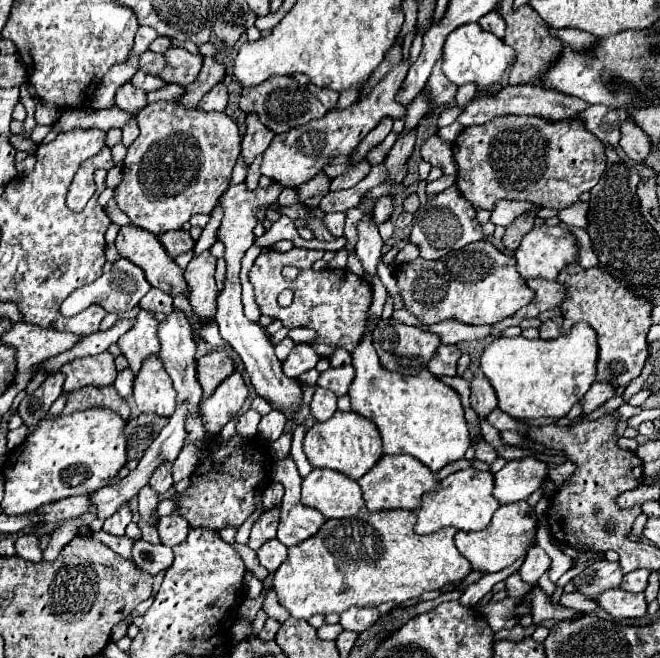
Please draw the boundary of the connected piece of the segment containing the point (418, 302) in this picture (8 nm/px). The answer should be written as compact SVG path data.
M477 241L459 251L449 251L437 261L417 257L415 261L399 265L395 277L405 309L423 325L445 319L457 319L467 325L493 325L511 317L533 299L533 291L525 287L525 279L517 275L515 259L503 255L489 241Z

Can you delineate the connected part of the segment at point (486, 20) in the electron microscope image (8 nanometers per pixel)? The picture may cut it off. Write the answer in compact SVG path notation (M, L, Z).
M489 11L485 17L481 17L479 19L479 25L485 31L495 33L499 39L503 39L503 35L505 35L505 21L503 21L503 17L497 11Z

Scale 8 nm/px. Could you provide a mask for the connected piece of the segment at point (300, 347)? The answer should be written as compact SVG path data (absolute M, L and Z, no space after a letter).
M297 343L293 347L293 351L289 353L287 361L283 363L283 373L287 377L297 379L301 373L313 369L319 361L319 355L315 353L315 349L309 343Z

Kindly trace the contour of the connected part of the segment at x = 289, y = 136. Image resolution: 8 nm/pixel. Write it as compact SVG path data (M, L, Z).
M401 59L373 89L369 95L359 99L355 105L347 109L331 109L325 117L309 121L309 125L289 129L287 133L275 135L269 149L263 153L261 161L261 175L269 177L271 181L279 183L281 187L297 189L299 185L311 181L315 175L323 171L323 167L337 155L351 155L351 151L359 145L359 141L383 119L383 117L397 117L405 119L407 109L395 103L395 93L401 87L405 73L409 69L409 61Z

